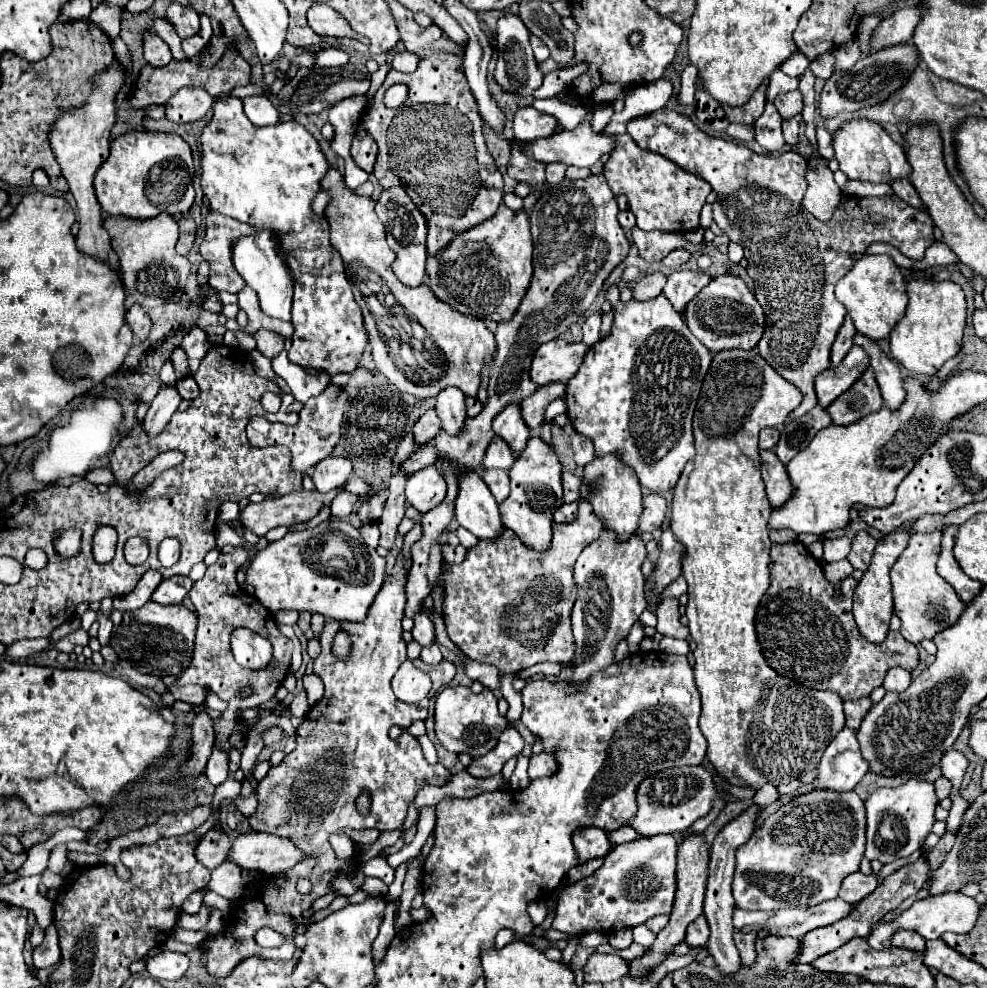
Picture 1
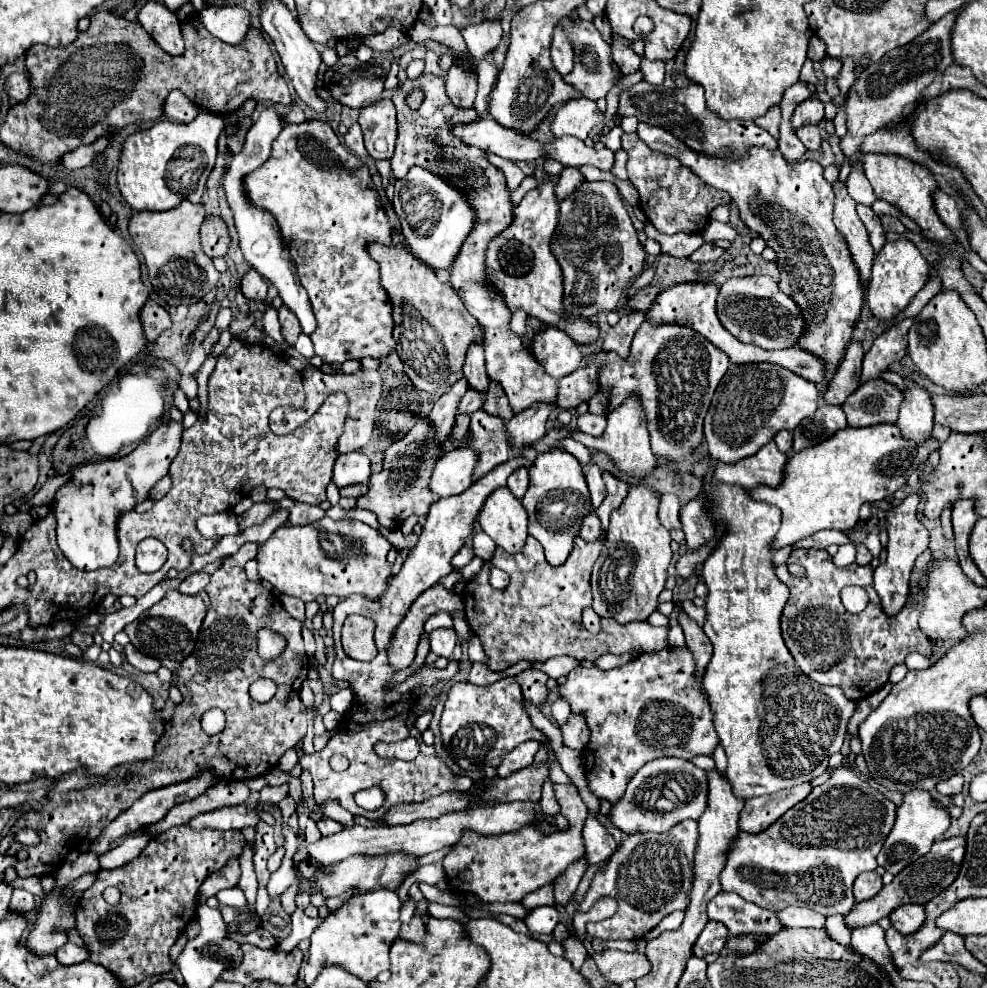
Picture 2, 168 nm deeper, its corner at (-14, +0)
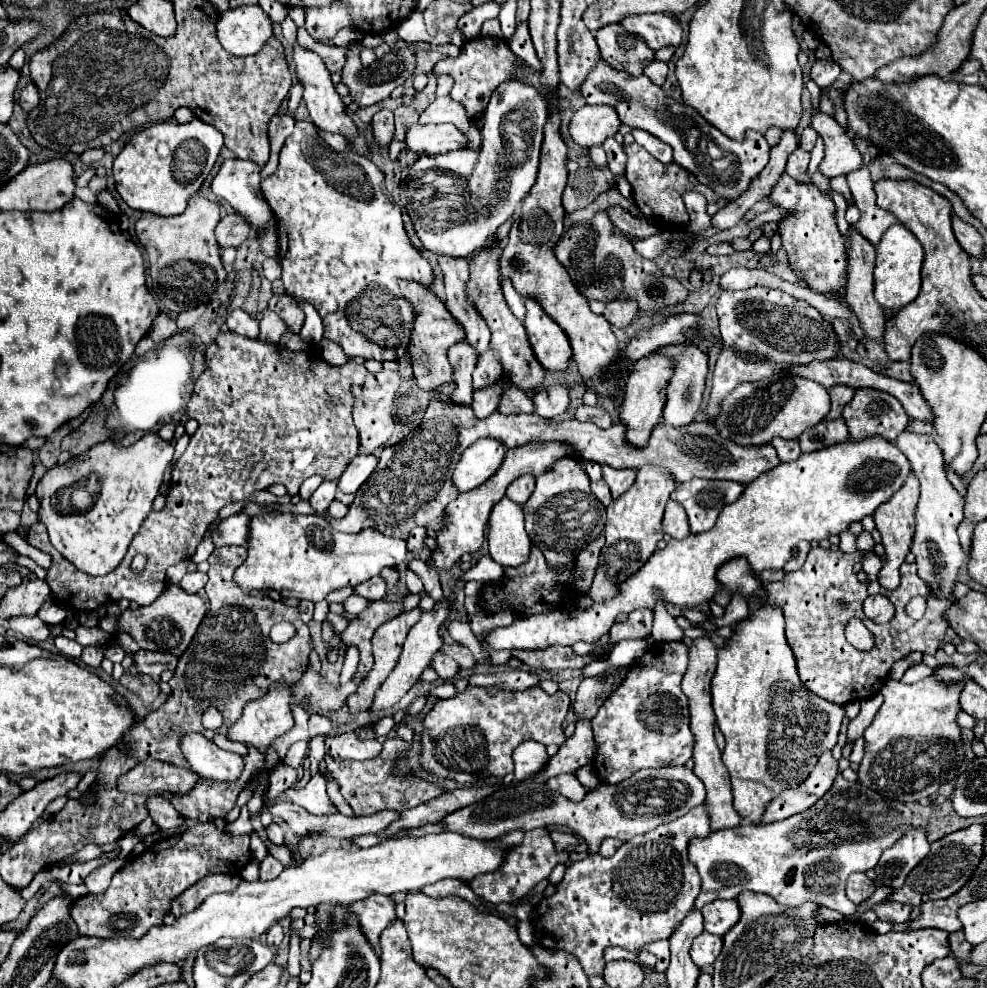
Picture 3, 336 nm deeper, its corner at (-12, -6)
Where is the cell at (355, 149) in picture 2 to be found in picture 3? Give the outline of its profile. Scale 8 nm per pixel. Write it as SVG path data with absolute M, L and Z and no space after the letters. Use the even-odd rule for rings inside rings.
M318 132L318 136L322 138L322 142L324 144L328 144L330 148L334 148L334 152L342 152L342 150L346 150L346 140L342 140L342 136L338 136L338 134L330 134L330 132Z

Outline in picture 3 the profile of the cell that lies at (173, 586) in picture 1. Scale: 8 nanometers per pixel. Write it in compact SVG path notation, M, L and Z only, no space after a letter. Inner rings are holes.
M188 572L188 574L180 580L180 586L182 586L186 592L196 594L196 592L200 592L200 590L206 586L206 580L208 580L208 576L206 576L204 572Z

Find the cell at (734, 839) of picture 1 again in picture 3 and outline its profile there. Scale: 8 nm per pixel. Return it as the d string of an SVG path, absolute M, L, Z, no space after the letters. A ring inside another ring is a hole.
M830 750L822 752L818 758L814 770L810 776L794 790L782 792L776 800L770 802L766 808L766 814L762 822L774 822L774 820L786 820L794 814L800 814L808 808L812 808L834 784L834 778L838 776L838 760L832 756Z

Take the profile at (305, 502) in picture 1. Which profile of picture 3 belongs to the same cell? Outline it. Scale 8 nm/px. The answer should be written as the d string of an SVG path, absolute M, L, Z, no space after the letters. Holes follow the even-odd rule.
M236 514L218 524L218 528L212 532L214 546L246 546L246 524L250 524L250 516Z

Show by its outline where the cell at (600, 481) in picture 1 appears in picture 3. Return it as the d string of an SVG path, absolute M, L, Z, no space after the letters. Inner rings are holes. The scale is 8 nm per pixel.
M652 352L648 356L640 358L632 366L632 372L626 380L624 402L620 406L620 420L622 420L622 424L628 426L626 440L630 444L642 448L648 442L654 424L662 420L662 410L664 410L664 404L666 404L666 386L668 386L670 378L674 376L674 368L676 368L676 362L658 354L658 352Z

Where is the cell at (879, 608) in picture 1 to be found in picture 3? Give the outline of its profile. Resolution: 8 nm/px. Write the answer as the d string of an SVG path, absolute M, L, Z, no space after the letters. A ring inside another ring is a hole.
M910 472L906 484L890 500L886 500L882 504L882 508L876 508L876 512L874 512L876 530L880 532L882 544L886 548L886 564L882 566L882 572L880 572L880 584L884 588L894 590L900 584L900 572L898 572L898 568L906 560L906 554L910 552L910 544L912 544L912 538L914 538L914 512L916 512L918 496L920 496L920 482Z

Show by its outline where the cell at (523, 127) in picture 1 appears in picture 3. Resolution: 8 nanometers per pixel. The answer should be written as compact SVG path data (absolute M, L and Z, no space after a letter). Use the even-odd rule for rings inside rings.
M582 106L572 122L570 134L580 146L600 146L606 138L614 136L620 128L618 112L612 106Z

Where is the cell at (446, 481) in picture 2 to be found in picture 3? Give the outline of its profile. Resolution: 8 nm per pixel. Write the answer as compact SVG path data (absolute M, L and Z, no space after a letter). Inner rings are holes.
M480 438L462 454L460 464L454 468L452 482L460 492L484 484L502 466L506 452L508 446L502 440Z

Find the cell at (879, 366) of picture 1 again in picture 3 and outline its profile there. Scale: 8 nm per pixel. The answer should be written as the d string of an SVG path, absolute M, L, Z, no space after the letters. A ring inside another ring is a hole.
M904 430L898 436L896 446L910 460L912 472L918 476L922 490L920 502L916 506L916 534L912 540L912 554L916 556L918 576L940 600L958 602L952 592L958 582L958 570L968 560L968 554L962 550L956 532L958 524L964 520L964 496L960 496L958 490L954 490L954 486L948 482L942 452L938 452L936 444L930 444L930 440L926 440L926 434L912 434Z

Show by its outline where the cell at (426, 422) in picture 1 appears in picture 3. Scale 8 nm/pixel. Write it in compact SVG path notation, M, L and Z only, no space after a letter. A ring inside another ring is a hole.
M486 350L476 364L474 370L474 388L486 388L486 384L494 384L498 376L504 374L504 368L494 350Z

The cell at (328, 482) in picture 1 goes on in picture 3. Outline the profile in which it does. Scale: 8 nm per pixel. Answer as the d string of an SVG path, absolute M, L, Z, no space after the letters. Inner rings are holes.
M364 454L356 456L348 464L348 468L344 470L344 474L340 476L338 488L342 492L346 492L346 494L354 494L364 484L364 480L374 472L376 464L378 464L378 458L376 456L364 456Z

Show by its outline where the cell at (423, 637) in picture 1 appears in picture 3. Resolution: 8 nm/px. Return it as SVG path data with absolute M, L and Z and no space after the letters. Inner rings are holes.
M436 654L432 666L434 666L434 670L438 672L438 676L440 676L442 680L454 680L454 678L458 676L458 672L460 672L458 662L454 662L452 658L448 658L448 656L444 656L444 654Z

